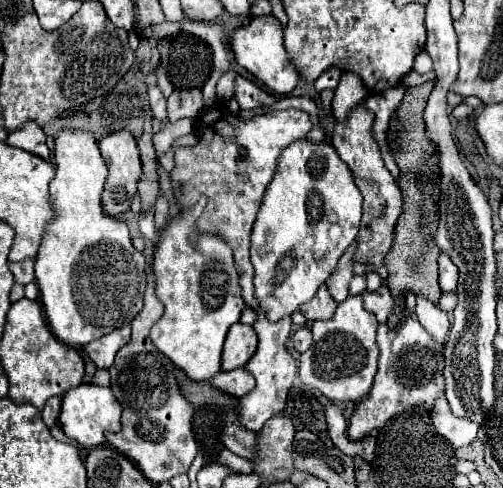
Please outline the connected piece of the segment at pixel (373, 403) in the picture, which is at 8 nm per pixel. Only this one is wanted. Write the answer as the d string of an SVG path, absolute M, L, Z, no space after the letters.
M405 315L397 327L379 325L377 331L377 345L379 345L379 369L373 381L369 395L355 405L349 421L349 437L363 439L373 429L385 427L393 417L423 409L431 411L435 399L445 393L445 377L443 377L443 351L437 347L435 339L425 331L425 327L417 321L417 317Z

